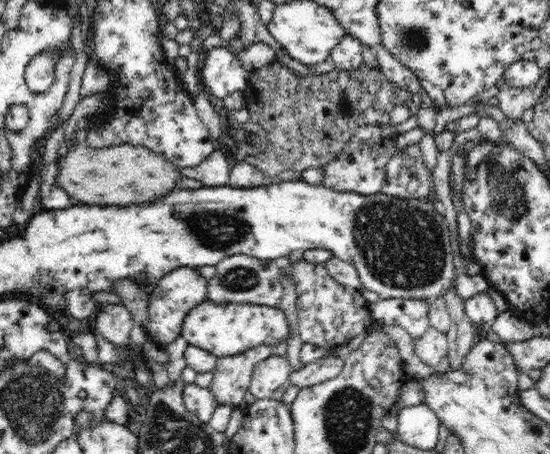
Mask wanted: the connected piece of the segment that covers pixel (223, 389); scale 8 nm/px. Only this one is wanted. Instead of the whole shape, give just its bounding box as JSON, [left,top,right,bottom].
[209,339,287,406]

